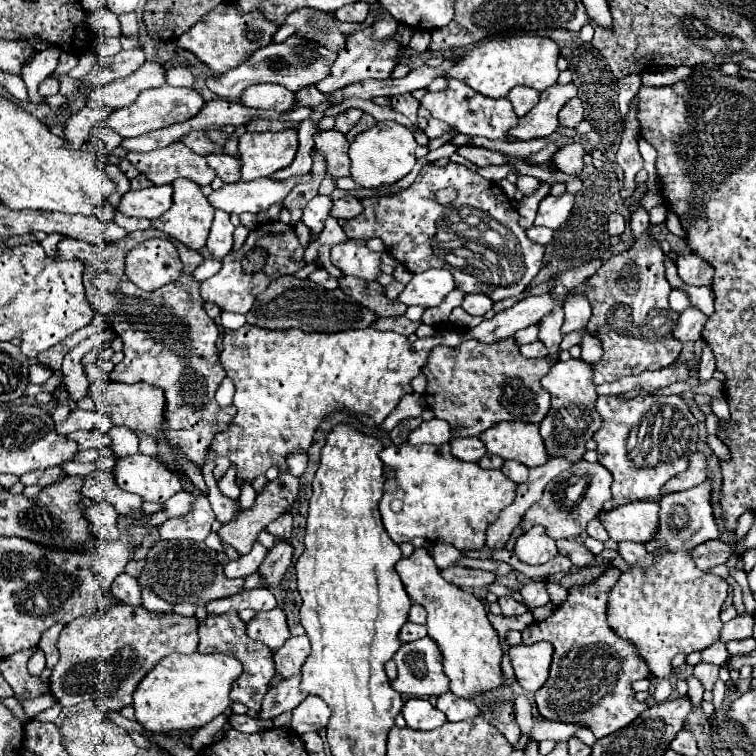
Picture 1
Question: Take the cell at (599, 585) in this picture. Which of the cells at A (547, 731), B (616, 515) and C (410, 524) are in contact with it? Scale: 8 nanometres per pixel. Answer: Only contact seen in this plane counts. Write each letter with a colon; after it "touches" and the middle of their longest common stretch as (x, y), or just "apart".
A: touches (565, 721)
B: apart
C: apart

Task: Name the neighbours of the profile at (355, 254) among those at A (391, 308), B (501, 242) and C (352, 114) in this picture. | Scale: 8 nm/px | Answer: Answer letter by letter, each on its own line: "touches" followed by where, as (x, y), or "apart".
A: touches (359, 278)
B: touches (357, 239)
C: apart

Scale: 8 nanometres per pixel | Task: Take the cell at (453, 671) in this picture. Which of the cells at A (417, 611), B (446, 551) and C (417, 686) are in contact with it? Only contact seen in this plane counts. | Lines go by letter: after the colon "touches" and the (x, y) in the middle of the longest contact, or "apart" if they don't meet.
A: touches (424, 608)
B: touches (435, 563)
C: touches (442, 661)

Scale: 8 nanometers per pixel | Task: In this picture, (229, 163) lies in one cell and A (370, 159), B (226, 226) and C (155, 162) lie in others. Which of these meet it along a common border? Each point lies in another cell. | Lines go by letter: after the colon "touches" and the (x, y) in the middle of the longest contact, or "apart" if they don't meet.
A: apart
B: apart
C: touches (209, 166)

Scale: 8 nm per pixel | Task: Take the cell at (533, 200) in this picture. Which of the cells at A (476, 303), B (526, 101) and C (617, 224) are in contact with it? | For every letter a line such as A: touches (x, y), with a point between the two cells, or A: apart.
A: apart
B: apart
C: apart

